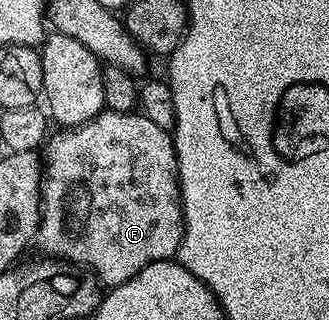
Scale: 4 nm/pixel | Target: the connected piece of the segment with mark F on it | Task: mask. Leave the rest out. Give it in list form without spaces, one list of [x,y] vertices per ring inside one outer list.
[[[107,109],[95,115],[89,123],[84,123],[80,127],[60,129],[57,132],[57,135],[55,132],[46,143],[48,159],[46,155],[46,166],[42,171],[40,227],[36,231],[35,246],[40,246],[48,254],[45,256],[53,260],[79,265],[87,269],[101,284],[108,279],[108,287],[120,286],[121,279],[129,280],[130,277],[134,277],[134,273],[142,273],[142,269],[146,269],[146,265],[154,261],[172,259],[176,250],[180,248],[180,242],[184,236],[184,206],[180,204],[180,174],[176,164],[176,145],[173,136],[169,132],[158,129],[158,125],[154,125],[154,121],[150,121],[145,115],[114,112]]]

